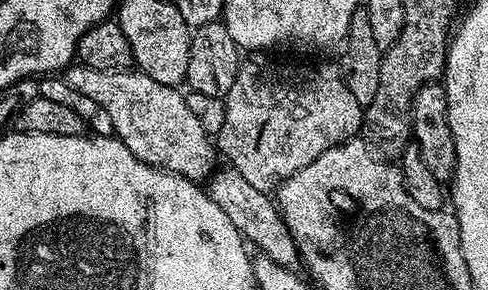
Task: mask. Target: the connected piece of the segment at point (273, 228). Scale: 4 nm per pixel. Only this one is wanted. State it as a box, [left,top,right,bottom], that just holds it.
[207,168,299,268]

